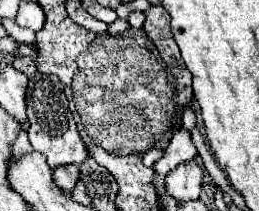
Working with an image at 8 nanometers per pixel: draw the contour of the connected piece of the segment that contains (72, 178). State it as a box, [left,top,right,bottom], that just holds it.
[53,164,79,192]

